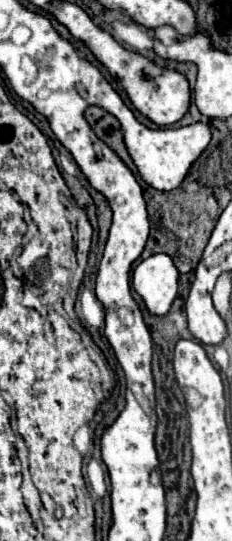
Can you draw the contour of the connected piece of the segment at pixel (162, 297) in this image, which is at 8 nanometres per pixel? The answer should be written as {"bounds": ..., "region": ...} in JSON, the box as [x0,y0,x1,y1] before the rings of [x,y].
{"bounds":[132,254,178,315],"region":[[[154,254],[154,256],[142,260],[134,270],[132,286],[134,286],[136,294],[142,296],[150,314],[165,315],[170,310],[174,298],[176,298],[176,292],[178,292],[178,270],[176,270],[172,258],[168,254]]]}

